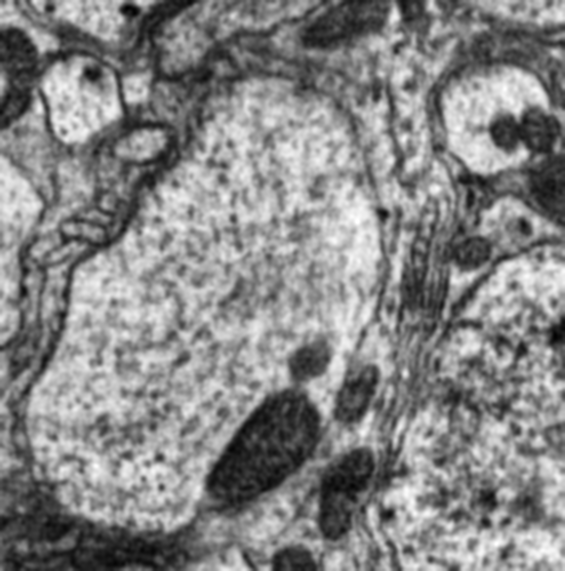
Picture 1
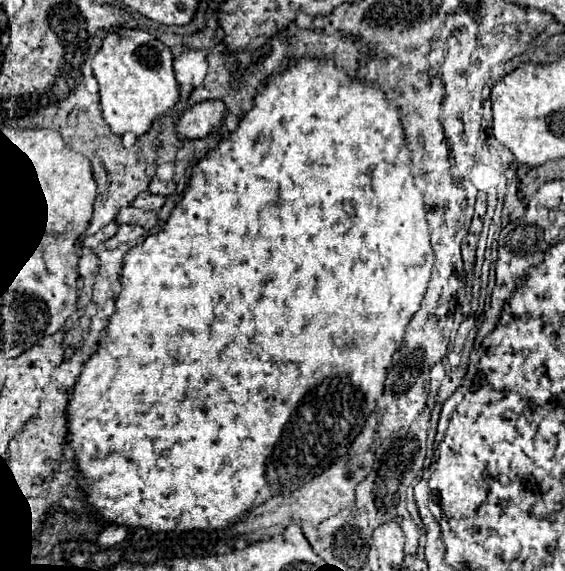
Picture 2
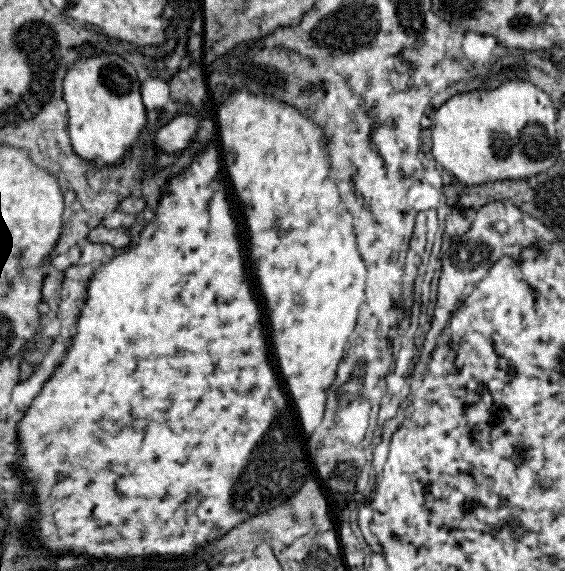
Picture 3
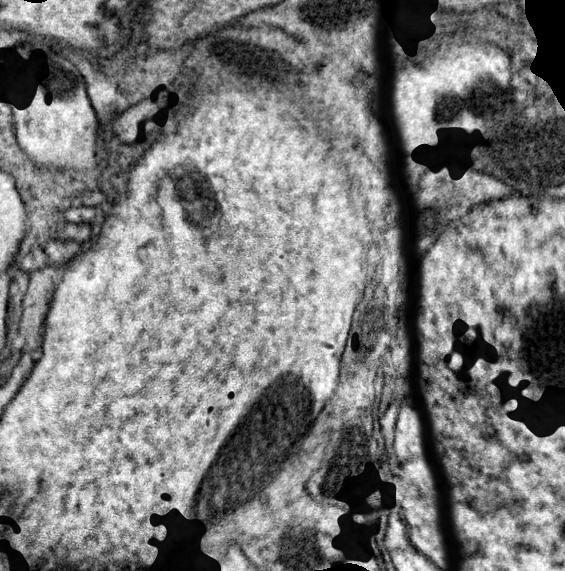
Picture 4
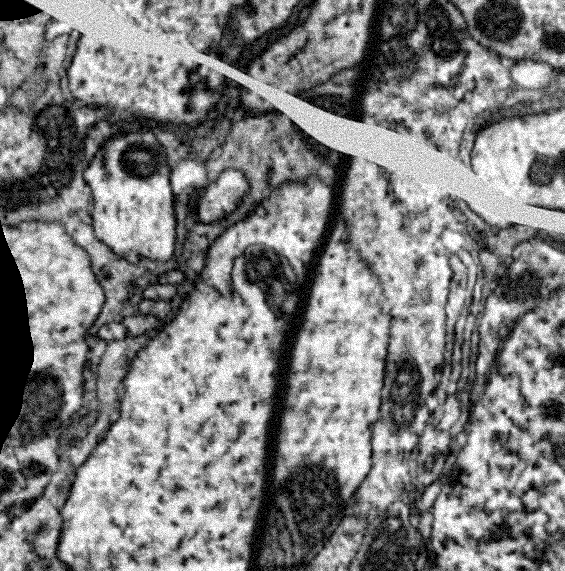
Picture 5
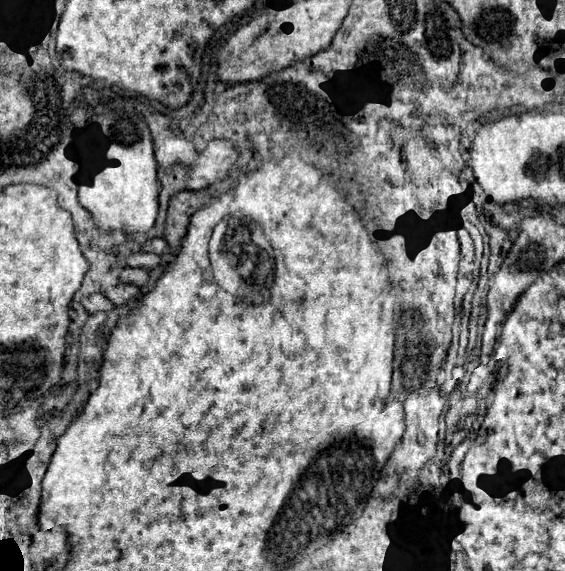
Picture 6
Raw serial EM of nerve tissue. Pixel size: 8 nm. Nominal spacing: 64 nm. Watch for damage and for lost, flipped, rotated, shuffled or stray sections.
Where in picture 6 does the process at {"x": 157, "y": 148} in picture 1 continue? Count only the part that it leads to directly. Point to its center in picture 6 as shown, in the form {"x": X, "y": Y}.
{"x": 218, "y": 158}

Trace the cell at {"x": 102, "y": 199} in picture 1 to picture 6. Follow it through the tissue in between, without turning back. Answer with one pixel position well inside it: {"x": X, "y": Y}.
{"x": 156, "y": 245}

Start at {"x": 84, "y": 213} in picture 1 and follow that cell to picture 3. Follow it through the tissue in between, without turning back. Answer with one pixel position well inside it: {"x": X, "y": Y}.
{"x": 117, "y": 220}

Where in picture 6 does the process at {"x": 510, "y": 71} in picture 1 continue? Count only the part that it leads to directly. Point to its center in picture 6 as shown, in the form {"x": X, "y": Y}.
{"x": 548, "y": 158}

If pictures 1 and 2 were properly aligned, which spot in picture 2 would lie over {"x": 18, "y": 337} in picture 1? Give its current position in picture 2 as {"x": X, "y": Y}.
{"x": 73, "y": 319}

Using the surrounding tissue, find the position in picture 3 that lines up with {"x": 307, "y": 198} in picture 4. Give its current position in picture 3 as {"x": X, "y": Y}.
{"x": 300, "y": 226}

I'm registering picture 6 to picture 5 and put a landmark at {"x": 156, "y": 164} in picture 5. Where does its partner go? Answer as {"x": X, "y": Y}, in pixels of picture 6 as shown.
{"x": 138, "y": 132}

